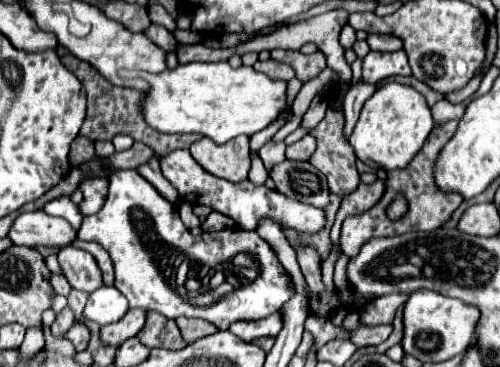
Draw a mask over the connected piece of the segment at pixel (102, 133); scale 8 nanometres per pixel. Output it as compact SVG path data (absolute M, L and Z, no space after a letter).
M65 54L61 58L61 62L63 62L63 66L67 66L67 70L71 70L79 78L79 82L83 84L83 88L87 92L87 118L79 132L79 134L85 134L85 138L89 138L93 142L95 140L111 140L115 134L123 132L123 134L133 136L135 142L147 144L157 156L167 156L169 152L173 152L177 148L189 148L193 142L203 138L201 134L159 134L157 130L151 130L151 126L147 126L147 122L143 122L143 114L139 114L139 102L143 102L143 92L113 86L91 64L75 58L73 54Z

